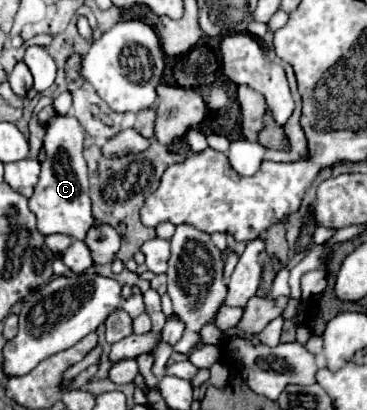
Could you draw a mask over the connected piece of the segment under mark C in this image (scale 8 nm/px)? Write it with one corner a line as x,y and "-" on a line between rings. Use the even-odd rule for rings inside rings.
57,115
47,125
43,139
45,159
41,161
39,183
35,187
33,197
29,199
29,209
37,217
37,229
41,235
63,233
73,239
83,239
87,229
93,227
87,165
83,159
83,137
85,131
77,121
77,117

